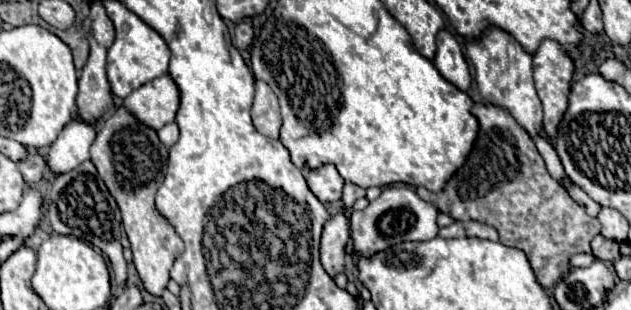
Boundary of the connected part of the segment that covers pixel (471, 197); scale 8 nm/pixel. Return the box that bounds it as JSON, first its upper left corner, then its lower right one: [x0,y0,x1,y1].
[417,104,601,288]

